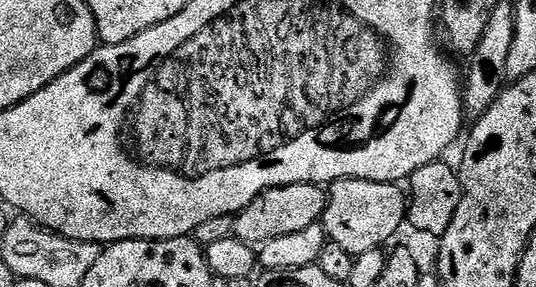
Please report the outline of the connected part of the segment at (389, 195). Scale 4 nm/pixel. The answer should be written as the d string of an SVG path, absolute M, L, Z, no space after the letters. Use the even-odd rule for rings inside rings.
M356 177L331 182L322 218L329 242L353 255L387 246L387 241L406 225L409 198L400 188L390 181L360 181Z

